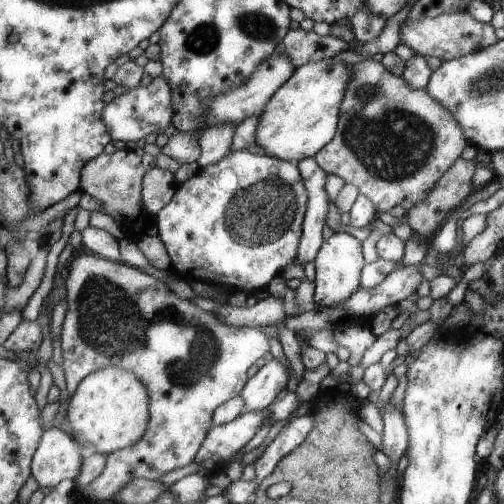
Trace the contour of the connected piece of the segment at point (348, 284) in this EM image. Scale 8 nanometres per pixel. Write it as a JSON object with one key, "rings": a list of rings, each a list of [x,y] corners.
{"rings":[[[334,233],[322,243],[315,256],[315,291],[313,300],[319,310],[329,309],[344,304],[354,295],[360,284],[360,270],[364,268],[362,241],[349,233]]]}

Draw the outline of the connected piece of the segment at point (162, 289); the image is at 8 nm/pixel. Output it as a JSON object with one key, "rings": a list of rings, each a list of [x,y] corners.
{"rings":[[[86,250],[74,256],[70,260],[68,268],[70,273],[66,287],[68,288],[67,299],[69,309],[63,325],[61,342],[64,352],[66,352],[66,372],[68,372],[68,382],[70,382],[70,394],[76,392],[80,384],[84,382],[84,379],[88,378],[93,372],[112,365],[121,366],[136,372],[136,376],[147,385],[150,392],[151,416],[150,422],[147,424],[147,430],[144,431],[143,438],[131,448],[120,449],[110,454],[104,474],[100,475],[94,482],[91,482],[81,493],[77,493],[90,497],[88,499],[91,500],[114,500],[122,488],[126,487],[127,484],[134,479],[145,478],[158,481],[162,475],[188,464],[190,460],[194,460],[196,454],[199,452],[199,448],[207,438],[208,431],[214,426],[213,420],[215,411],[222,403],[226,403],[227,400],[241,394],[243,388],[246,386],[246,382],[248,382],[248,368],[250,368],[260,356],[264,356],[264,354],[270,350],[270,342],[268,342],[269,336],[266,336],[266,333],[258,327],[236,327],[234,325],[224,324],[222,318],[218,318],[218,314],[201,309],[198,305],[194,304],[192,300],[180,298],[168,288],[168,285],[164,281],[145,274],[140,271],[140,269],[137,269],[137,267],[129,265],[126,262],[110,260],[109,258],[101,257],[99,254]]]}

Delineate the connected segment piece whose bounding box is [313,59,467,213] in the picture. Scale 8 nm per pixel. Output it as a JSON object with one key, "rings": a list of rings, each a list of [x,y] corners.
{"rings":[[[366,59],[350,68],[351,82],[340,106],[335,138],[313,157],[328,175],[339,176],[357,186],[375,204],[378,213],[388,212],[392,207],[402,206],[404,210],[414,207],[434,191],[435,184],[460,158],[467,145],[462,126],[426,89],[413,89],[403,77],[386,70],[381,62]]]}

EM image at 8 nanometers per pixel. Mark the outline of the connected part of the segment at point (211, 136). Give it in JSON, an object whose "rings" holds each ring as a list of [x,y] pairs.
{"rings":[[[224,123],[222,126],[212,125],[200,136],[201,155],[197,163],[200,168],[216,164],[227,152],[232,150],[231,144],[237,128],[232,123]]]}

